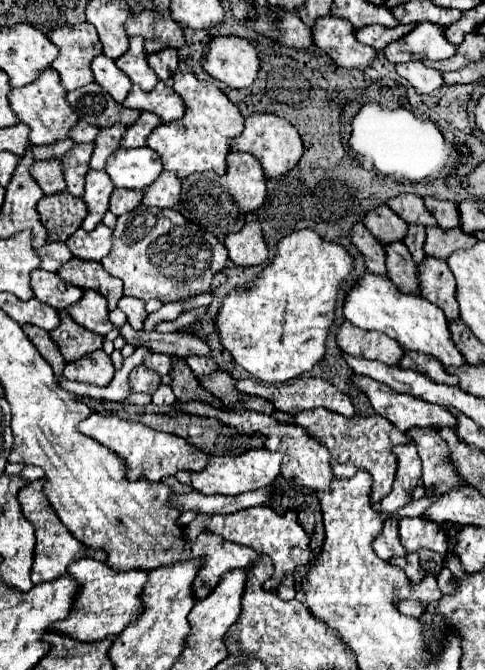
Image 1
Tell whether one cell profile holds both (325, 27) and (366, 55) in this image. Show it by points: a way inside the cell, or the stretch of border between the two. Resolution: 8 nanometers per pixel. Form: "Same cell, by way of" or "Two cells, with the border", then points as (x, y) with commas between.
Same cell, by way of (352, 59)

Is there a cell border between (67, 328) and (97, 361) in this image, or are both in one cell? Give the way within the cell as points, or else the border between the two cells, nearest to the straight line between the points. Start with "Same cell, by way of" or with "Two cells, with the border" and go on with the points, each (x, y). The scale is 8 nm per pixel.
Two cells, with the border (67, 363), (77, 362), (77, 359), (83, 358), (84, 356), (86, 356), (86, 354), (102, 349)

